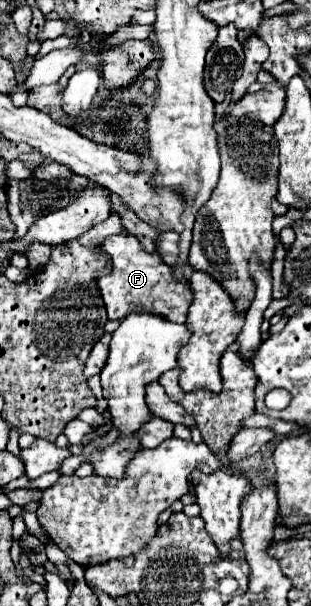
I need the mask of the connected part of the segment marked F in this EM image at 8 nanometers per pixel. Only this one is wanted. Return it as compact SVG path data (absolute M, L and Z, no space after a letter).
M115 235L103 243L103 251L113 259L113 271L99 279L99 289L111 321L121 321L129 313L153 313L173 323L185 323L187 309L193 299L189 285L173 277L173 269L163 263L159 253L143 251L141 243L133 235Z

